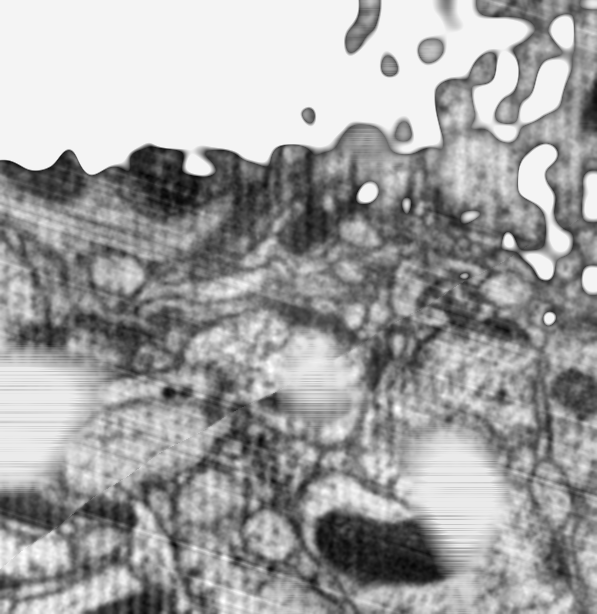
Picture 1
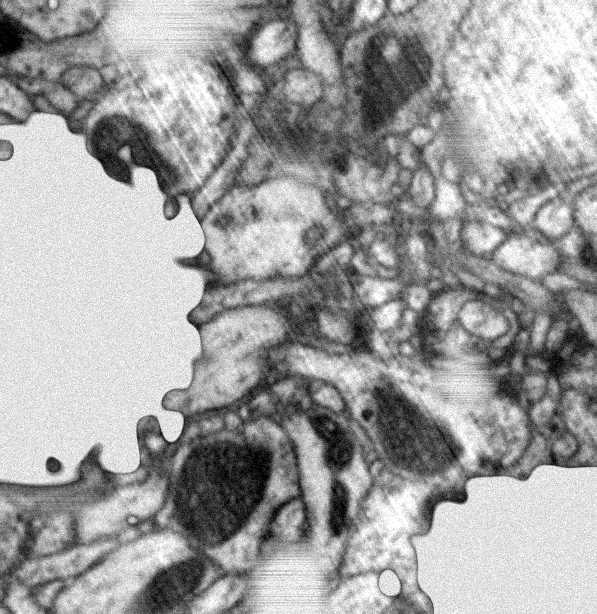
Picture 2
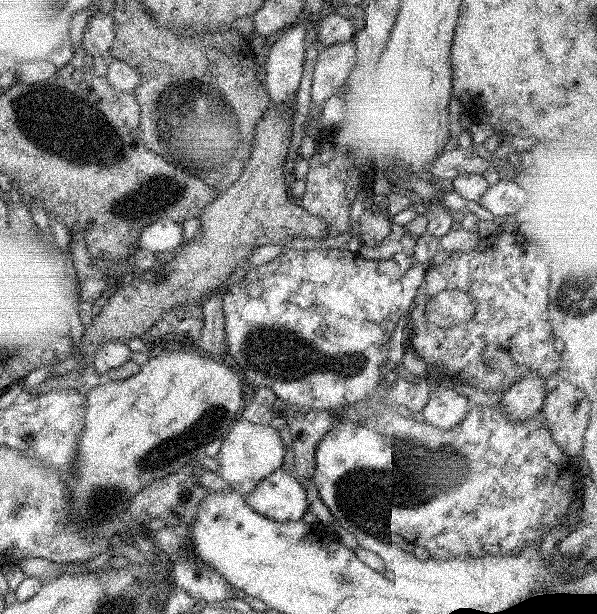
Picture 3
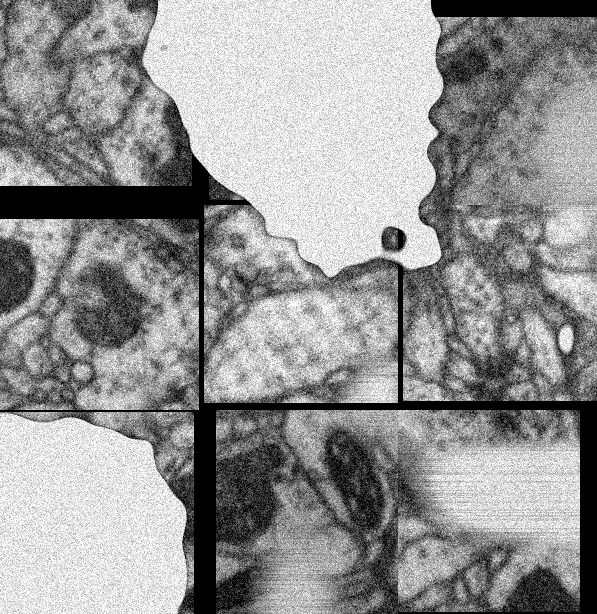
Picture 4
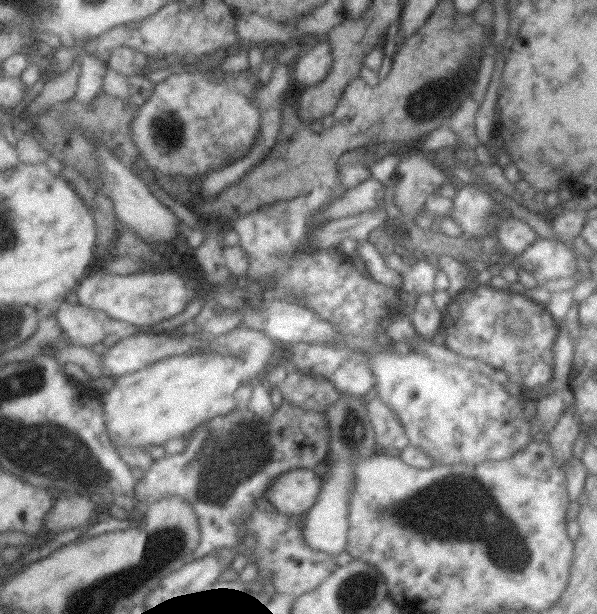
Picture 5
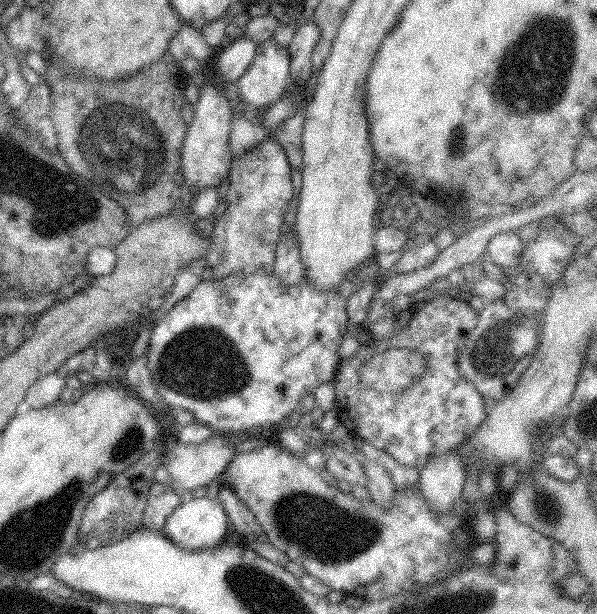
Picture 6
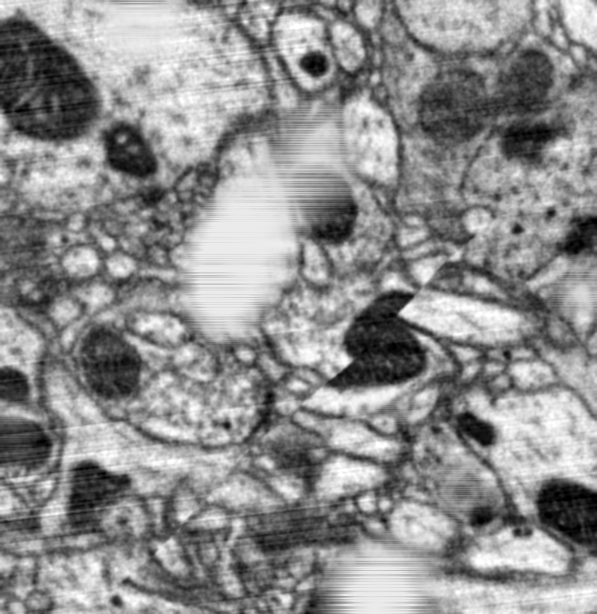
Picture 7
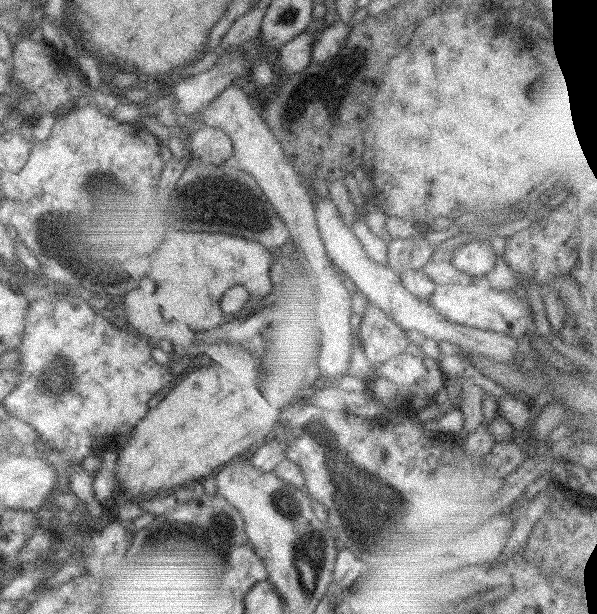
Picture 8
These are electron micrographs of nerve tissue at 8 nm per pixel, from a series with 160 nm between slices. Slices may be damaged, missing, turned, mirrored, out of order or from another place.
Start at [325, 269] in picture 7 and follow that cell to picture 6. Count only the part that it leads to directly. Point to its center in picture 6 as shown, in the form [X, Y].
[289, 268]

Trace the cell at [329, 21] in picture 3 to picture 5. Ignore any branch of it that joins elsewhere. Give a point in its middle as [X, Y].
[421, 4]

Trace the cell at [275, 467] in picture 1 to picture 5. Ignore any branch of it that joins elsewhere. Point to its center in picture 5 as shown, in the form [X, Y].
[310, 392]

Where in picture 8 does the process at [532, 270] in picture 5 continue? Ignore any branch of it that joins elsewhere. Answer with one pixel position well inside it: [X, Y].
[473, 306]

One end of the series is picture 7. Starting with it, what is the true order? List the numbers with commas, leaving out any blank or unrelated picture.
7, 6, 3, 1, 5, 2, 8, 4

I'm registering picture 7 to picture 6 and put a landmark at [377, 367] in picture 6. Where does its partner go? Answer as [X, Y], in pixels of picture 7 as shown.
[226, 357]

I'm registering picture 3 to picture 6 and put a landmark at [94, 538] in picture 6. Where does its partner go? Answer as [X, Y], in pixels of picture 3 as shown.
[161, 516]

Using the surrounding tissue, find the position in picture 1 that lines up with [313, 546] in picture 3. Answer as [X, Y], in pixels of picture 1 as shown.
[285, 585]

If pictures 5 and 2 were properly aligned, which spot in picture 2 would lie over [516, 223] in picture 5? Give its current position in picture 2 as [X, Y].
[467, 225]

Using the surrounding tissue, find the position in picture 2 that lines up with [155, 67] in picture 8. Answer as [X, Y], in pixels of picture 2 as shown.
[244, 2]

